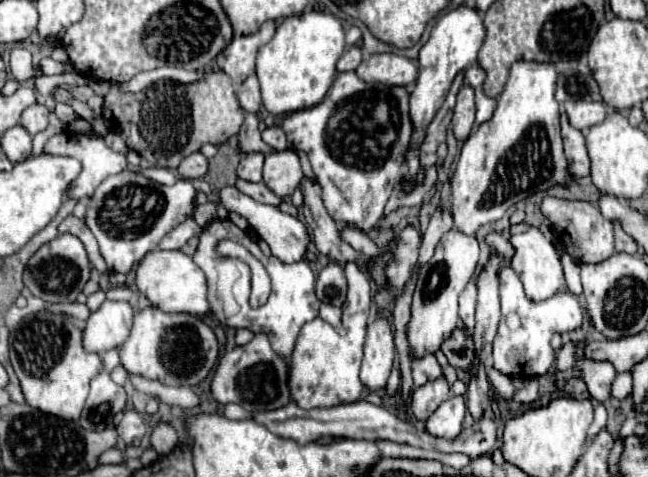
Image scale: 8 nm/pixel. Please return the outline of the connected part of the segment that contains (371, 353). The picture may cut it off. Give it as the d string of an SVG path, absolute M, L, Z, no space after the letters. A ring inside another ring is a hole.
M377 318L367 326L367 340L365 340L365 356L361 362L361 382L369 390L385 388L389 372L393 368L395 346L391 324L385 318Z

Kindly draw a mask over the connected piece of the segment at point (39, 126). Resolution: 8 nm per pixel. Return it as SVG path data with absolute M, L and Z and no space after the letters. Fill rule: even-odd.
M33 104L27 110L23 110L23 114L21 114L21 126L31 136L35 136L37 132L45 130L47 122L49 122L49 110L45 106L41 106L41 104Z

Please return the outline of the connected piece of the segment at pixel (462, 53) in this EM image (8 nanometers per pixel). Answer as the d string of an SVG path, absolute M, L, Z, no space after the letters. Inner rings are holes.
M459 6L457 10L447 12L445 16L441 16L437 20L437 24L431 30L431 38L429 42L421 48L419 52L419 78L415 84L415 90L411 92L411 122L413 122L413 134L411 134L411 144L409 150L405 154L405 166L407 172L405 176L399 180L401 190L405 194L413 192L417 186L423 184L425 178L425 170L419 162L419 146L425 140L425 132L427 126L431 124L433 116L437 114L437 110L441 108L441 104L445 102L445 96L451 88L453 78L465 70L465 66L473 60L477 60L477 52L483 44L485 38L485 26L483 26L483 14L479 14L475 8L469 6Z

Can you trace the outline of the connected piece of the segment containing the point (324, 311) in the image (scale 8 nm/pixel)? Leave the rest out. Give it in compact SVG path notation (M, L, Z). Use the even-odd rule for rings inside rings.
M321 302L319 316L321 316L323 320L327 320L329 324L333 324L335 328L341 328L342 310L339 310L337 306L333 306L333 304L327 304L327 302Z

